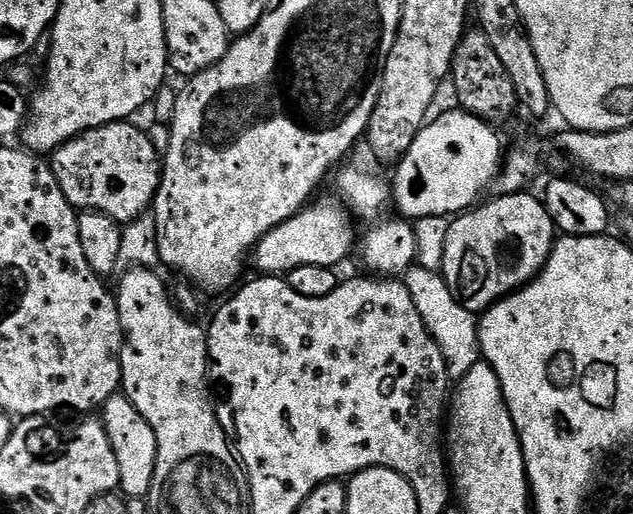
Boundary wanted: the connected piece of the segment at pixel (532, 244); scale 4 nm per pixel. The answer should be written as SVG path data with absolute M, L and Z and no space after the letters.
M523 192L491 199L460 215L447 228L446 243L442 246L440 273L452 296L475 316L533 282L544 268L556 241L554 221L541 197L533 198L530 192Z

